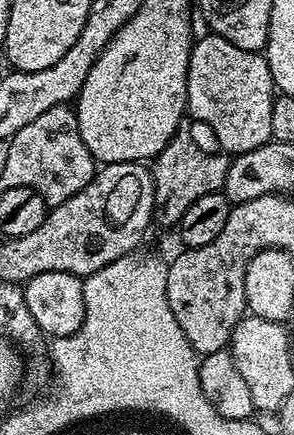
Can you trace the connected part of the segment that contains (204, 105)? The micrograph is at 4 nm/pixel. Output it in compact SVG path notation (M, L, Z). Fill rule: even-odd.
M206 34L191 45L187 71L187 112L207 124L218 147L227 154L248 152L271 140L273 102L277 95L275 79L263 52L241 50L233 42Z

